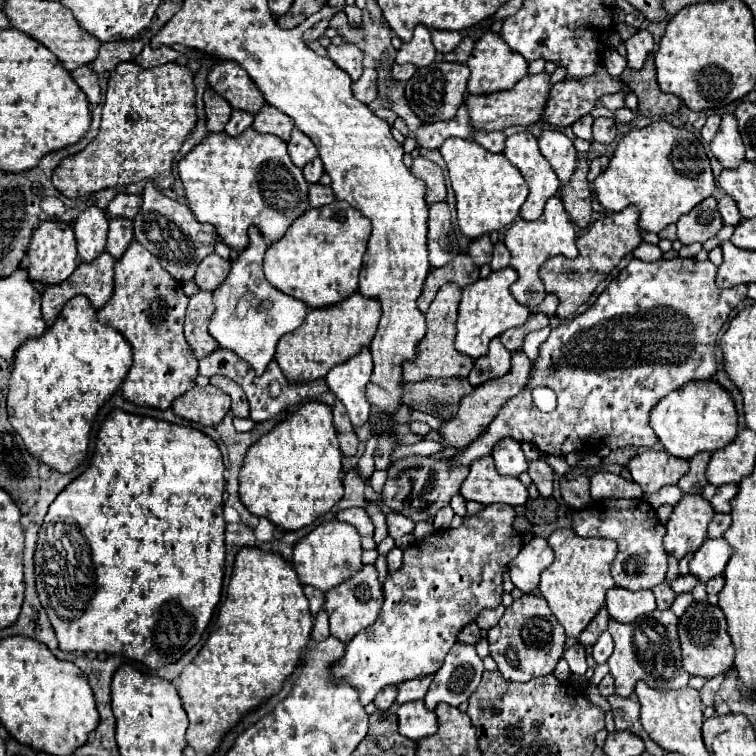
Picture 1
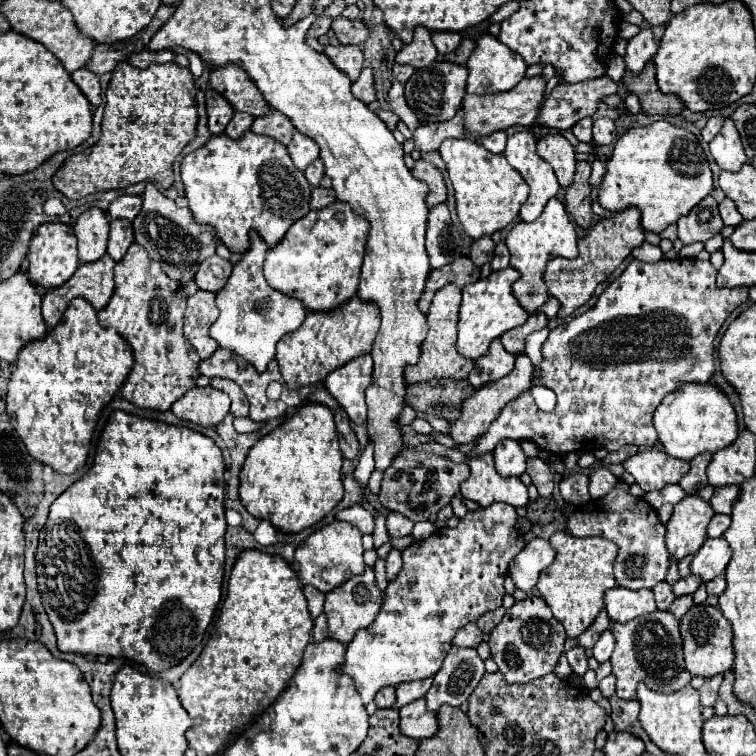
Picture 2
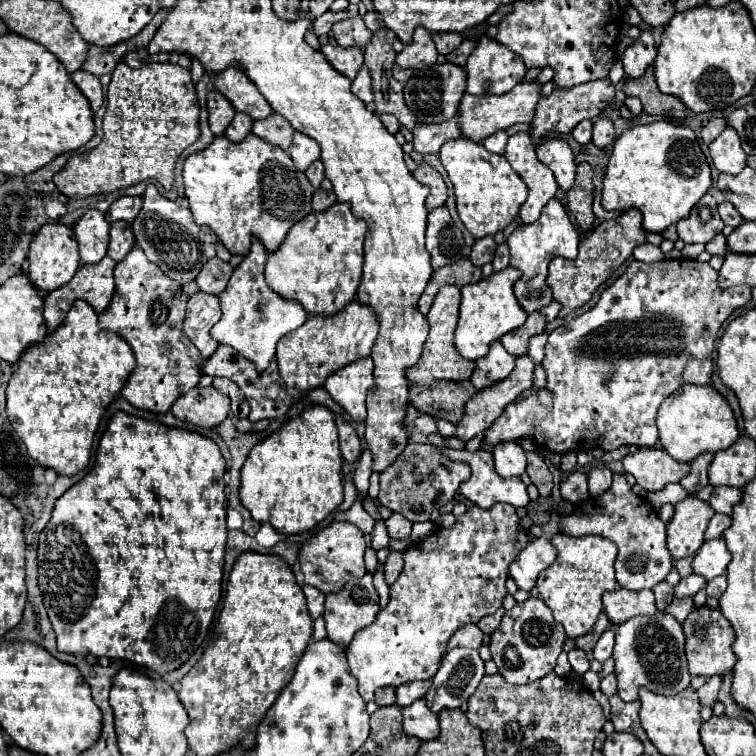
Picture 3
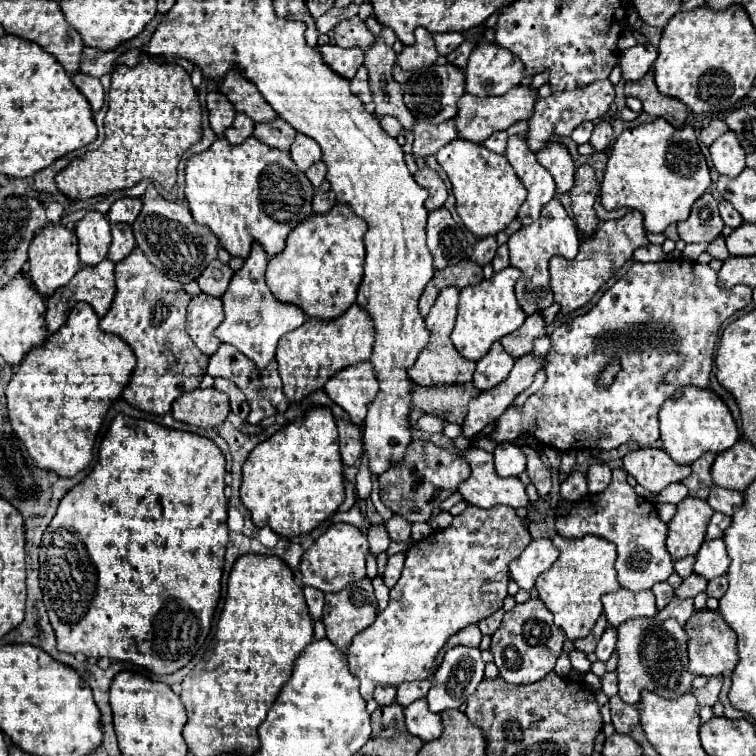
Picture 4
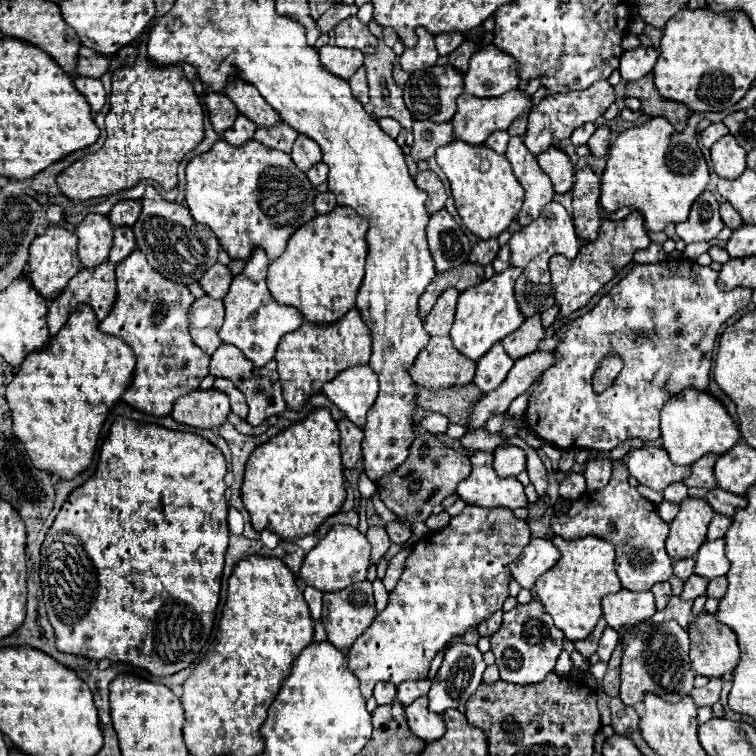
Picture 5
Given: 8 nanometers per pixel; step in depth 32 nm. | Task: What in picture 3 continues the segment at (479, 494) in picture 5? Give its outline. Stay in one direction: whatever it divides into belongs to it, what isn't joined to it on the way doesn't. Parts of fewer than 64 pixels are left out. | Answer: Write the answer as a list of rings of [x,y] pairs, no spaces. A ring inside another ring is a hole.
[[[437,447],[437,449],[443,454],[447,455],[453,461],[462,461],[470,464],[472,468],[472,476],[460,484],[460,494],[468,500],[472,500],[476,506],[480,508],[490,508],[492,504],[496,502],[504,502],[504,504],[512,504],[514,508],[518,506],[526,506],[530,502],[528,498],[528,492],[526,492],[526,486],[522,484],[520,478],[502,478],[496,474],[494,470],[494,458],[492,458],[492,452],[488,450],[476,450],[476,452],[470,452],[466,450],[455,450],[447,447]]]

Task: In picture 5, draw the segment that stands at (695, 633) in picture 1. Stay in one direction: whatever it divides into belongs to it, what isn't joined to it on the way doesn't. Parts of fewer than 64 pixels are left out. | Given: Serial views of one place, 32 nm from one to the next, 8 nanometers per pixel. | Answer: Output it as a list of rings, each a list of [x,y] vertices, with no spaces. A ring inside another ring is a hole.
[[[702,612],[688,624],[690,634],[690,668],[700,676],[726,676],[738,664],[738,644],[732,628],[716,620],[714,614]]]

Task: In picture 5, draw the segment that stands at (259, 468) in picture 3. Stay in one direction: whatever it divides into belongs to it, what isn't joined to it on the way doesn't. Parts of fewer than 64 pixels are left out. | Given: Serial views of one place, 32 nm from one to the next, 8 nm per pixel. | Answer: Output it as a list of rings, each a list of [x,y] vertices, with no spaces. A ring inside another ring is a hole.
[[[328,408],[312,410],[304,420],[290,424],[286,430],[264,442],[248,458],[248,468],[244,472],[242,502],[250,512],[252,526],[260,532],[264,528],[276,532],[280,538],[300,538],[312,534],[328,516],[336,514],[346,498],[344,488],[344,466],[338,448],[338,428]]]

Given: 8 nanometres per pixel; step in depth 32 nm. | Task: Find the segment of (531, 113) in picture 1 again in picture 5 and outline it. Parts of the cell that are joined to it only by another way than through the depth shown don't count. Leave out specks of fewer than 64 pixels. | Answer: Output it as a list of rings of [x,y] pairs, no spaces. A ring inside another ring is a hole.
[[[516,88],[516,90],[510,90],[506,94],[502,94],[500,98],[476,98],[476,96],[468,96],[468,94],[462,94],[458,98],[458,112],[454,114],[452,118],[452,124],[454,124],[454,134],[458,140],[464,140],[468,144],[474,144],[474,146],[480,146],[484,144],[484,140],[496,132],[496,130],[508,130],[508,126],[520,118],[520,116],[528,116],[532,110],[532,96],[526,94],[524,90]]]

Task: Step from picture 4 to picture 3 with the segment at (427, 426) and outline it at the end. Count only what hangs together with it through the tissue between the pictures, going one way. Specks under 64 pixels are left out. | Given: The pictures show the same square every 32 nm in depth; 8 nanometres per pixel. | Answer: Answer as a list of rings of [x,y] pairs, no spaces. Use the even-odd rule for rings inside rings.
[[[422,414],[422,416],[418,416],[418,418],[416,418],[414,428],[416,428],[416,430],[420,430],[420,432],[424,432],[424,434],[434,434],[434,432],[436,432],[434,420],[432,420],[430,416],[426,416],[426,414]]]

